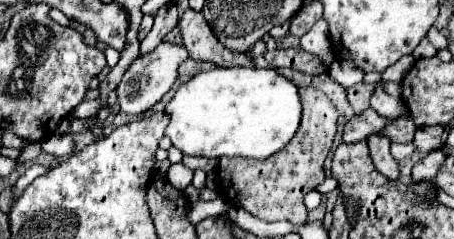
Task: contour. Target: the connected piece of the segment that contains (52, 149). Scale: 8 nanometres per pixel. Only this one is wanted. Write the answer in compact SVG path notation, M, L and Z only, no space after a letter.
M52 134L42 141L41 146L44 152L56 157L73 153L73 140L70 134Z

